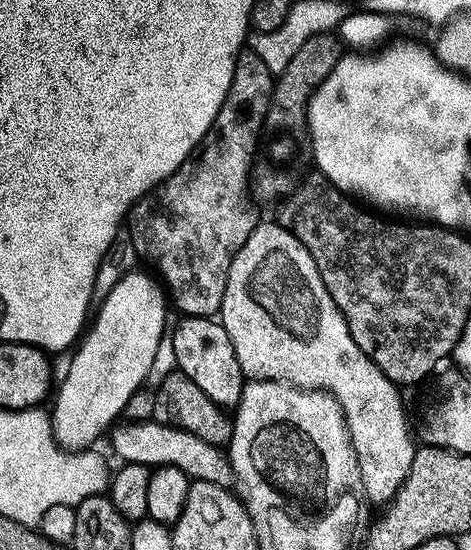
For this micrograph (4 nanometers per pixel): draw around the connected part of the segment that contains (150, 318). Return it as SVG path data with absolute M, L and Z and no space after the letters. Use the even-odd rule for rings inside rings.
M137 273L123 275L103 298L97 323L92 323L80 339L71 370L56 387L57 403L51 409L53 435L66 452L90 449L93 441L122 417L125 406L142 389L153 361L159 356L167 294L156 277Z

